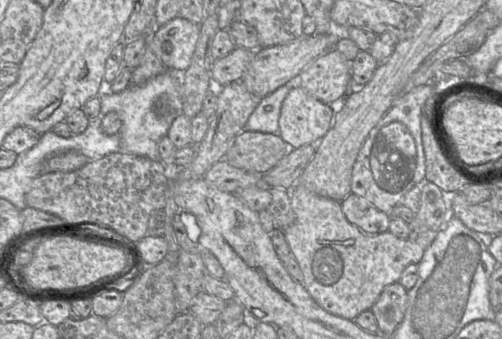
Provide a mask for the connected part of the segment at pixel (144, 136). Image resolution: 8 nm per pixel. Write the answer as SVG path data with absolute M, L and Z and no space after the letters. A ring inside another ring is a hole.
M167 70L141 85L130 85L125 91L120 93L104 91L100 95L100 103L101 118L111 111L117 112L121 117L122 127L119 131L121 150L119 153L160 160L158 142L167 135L174 119L183 114L181 74ZM158 98L167 99L167 104L170 106L170 114L158 115L154 112L154 103Z

